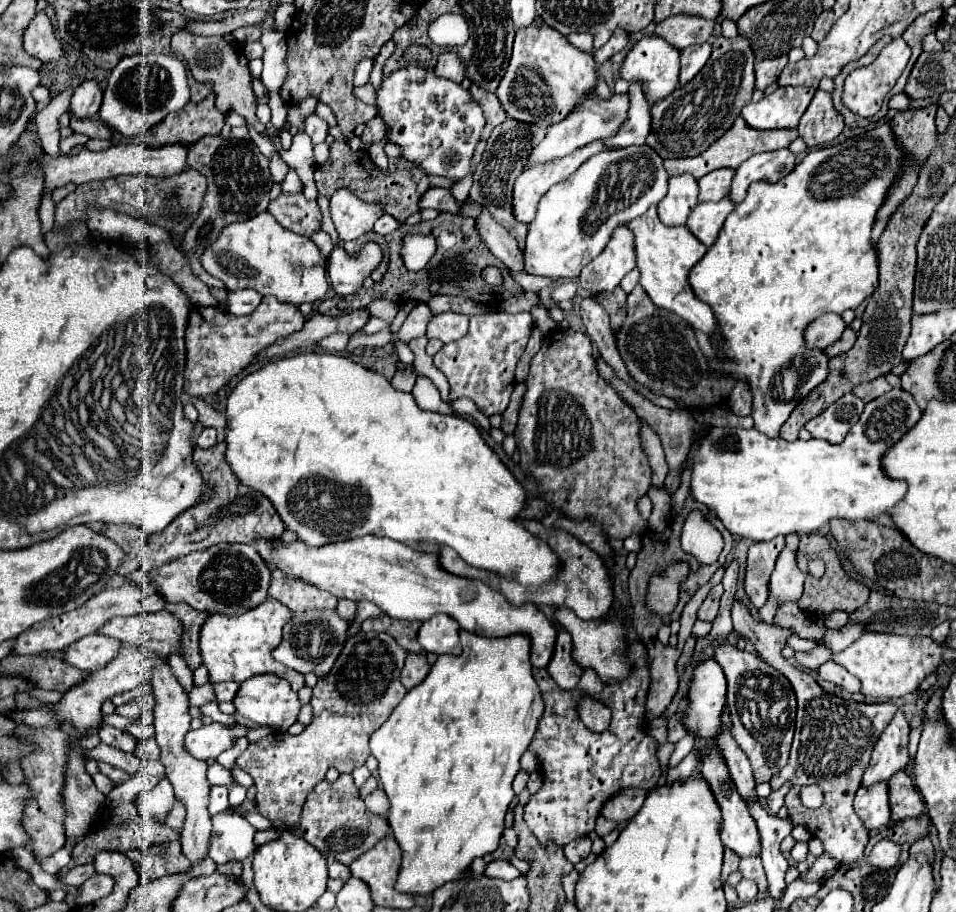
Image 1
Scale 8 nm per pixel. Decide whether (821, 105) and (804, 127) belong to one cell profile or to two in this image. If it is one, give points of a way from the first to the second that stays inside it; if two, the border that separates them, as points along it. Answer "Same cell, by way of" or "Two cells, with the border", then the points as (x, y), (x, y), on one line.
Same cell, by way of (811, 115)

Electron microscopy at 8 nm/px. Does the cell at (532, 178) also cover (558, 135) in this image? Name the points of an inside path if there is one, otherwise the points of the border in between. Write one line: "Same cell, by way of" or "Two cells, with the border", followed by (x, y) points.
Two cells, with the border (524, 170), (545, 164), (553, 159), (566, 157), (577, 149), (585, 148), (585, 145), (589, 145), (593, 141), (602, 140)

